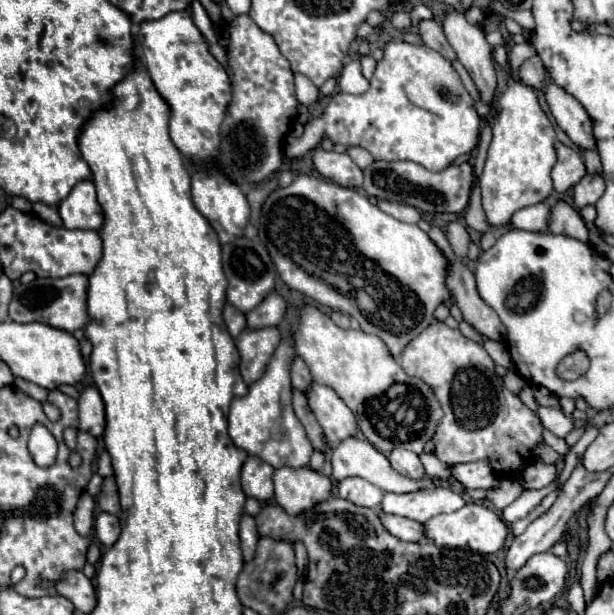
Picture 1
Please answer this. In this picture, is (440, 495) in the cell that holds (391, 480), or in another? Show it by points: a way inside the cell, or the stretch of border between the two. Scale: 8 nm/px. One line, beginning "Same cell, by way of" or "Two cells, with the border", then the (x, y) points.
Two cells, with the border (385, 493), (408, 493), (419, 489), (429, 489), (431, 487), (434, 487), (437, 483)

